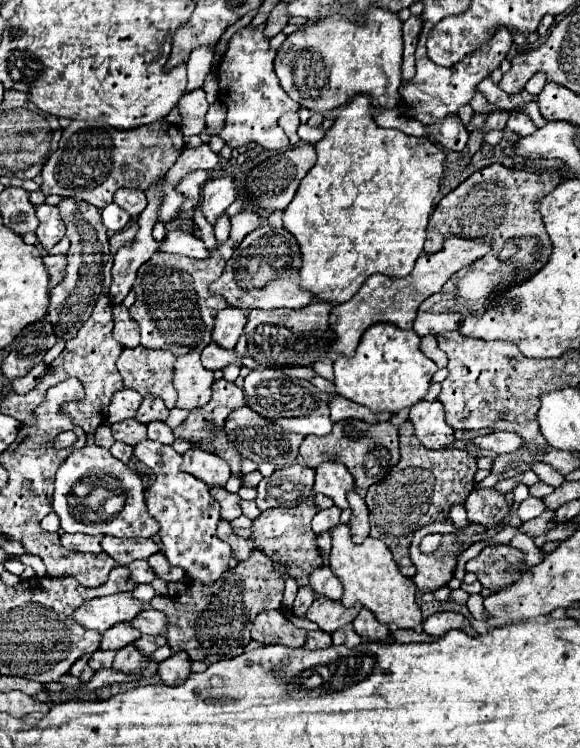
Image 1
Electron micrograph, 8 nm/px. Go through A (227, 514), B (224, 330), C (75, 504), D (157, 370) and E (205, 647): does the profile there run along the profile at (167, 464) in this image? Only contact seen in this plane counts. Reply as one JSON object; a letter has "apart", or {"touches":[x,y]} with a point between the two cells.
{"A":{"touches":[216,501]},"B":"apart","C":{"touches":[150,514]},"D":"apart","E":{"touches":[207,583]}}

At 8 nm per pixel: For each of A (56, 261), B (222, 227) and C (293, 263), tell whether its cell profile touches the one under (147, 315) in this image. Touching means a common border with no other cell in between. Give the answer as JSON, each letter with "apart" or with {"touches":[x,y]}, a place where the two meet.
{"A":"apart","B":{"touches":[228,234]},"C":{"touches":[216,294]}}

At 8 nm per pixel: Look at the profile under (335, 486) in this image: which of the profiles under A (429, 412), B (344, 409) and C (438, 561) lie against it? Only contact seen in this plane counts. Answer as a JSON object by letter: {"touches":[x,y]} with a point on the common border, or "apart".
{"A":"apart","B":"apart","C":"apart"}

